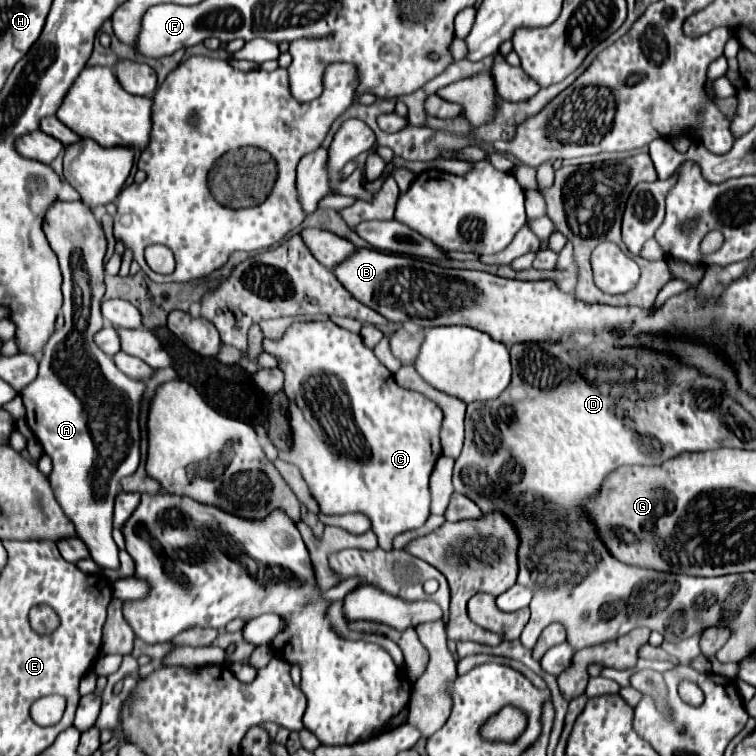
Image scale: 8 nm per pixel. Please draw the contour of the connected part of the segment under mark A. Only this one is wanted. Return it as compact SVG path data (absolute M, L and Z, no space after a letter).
M57 202L49 208L45 218L45 236L59 258L59 266L63 272L63 316L65 326L55 330L49 338L43 356L39 360L37 378L21 390L23 404L27 408L27 424L33 430L35 438L41 442L45 454L53 460L53 472L49 474L49 482L53 494L75 524L77 536L89 548L91 558L103 568L119 568L119 550L113 542L113 502L121 492L119 480L133 474L139 466L139 402L143 394L143 384L139 380L127 378L93 342L93 334L101 330L101 300L105 294L103 282L103 258L107 252L107 240L101 224L93 216L91 208L83 202Z

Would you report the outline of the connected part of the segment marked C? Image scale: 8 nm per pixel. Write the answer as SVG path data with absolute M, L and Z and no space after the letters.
M327 320L327 322L293 322L279 340L265 338L263 340L263 350L279 360L279 368L285 374L283 390L289 398L289 426L291 426L291 442L293 444L287 452L279 452L279 458L289 462L289 464L295 464L301 470L301 474L303 474L303 478L309 486L311 496L319 504L319 510L323 514L349 514L349 512L365 514L371 522L371 530L379 538L379 546L385 548L385 550L393 548L391 540L397 534L423 526L423 522L429 516L429 476L431 476L431 470L433 470L437 458L441 456L441 444L439 444L439 428L441 428L441 420L443 420L441 408L423 394L399 388L393 380L393 374L375 358L373 350L369 350L363 344L361 336L353 334L345 328L339 328L331 320Z

